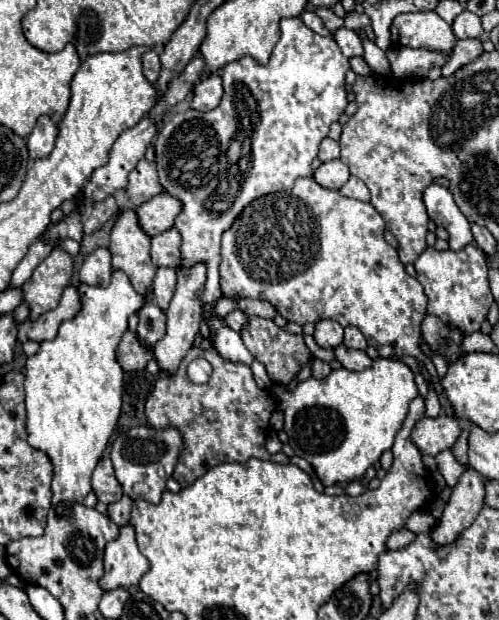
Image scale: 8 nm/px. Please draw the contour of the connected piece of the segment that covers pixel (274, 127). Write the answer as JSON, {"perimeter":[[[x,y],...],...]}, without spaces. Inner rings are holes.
{"perimeter":[[[299,16],[283,18],[281,38],[275,44],[267,64],[259,64],[251,56],[243,56],[235,62],[225,64],[221,68],[225,92],[219,106],[209,112],[197,112],[189,108],[185,112],[171,114],[169,120],[163,124],[163,130],[155,138],[153,146],[155,146],[155,166],[159,174],[159,184],[167,194],[171,194],[183,204],[173,224],[183,240],[177,268],[191,268],[195,264],[207,266],[207,282],[201,294],[203,318],[209,326],[213,348],[219,352],[221,358],[229,362],[239,362],[249,366],[253,362],[253,356],[245,348],[241,334],[229,328],[225,318],[219,318],[215,314],[215,304],[223,298],[219,288],[221,234],[231,228],[231,224],[241,214],[241,210],[253,200],[267,194],[285,192],[293,188],[293,182],[297,178],[313,174],[311,162],[317,156],[319,144],[327,136],[329,124],[339,120],[339,116],[345,112],[347,106],[347,90],[345,90],[347,70],[349,70],[349,58],[343,56],[343,52],[339,50],[333,38],[325,38],[311,32]],[[233,140],[241,142],[241,158],[237,162],[231,162],[227,156]]]}

